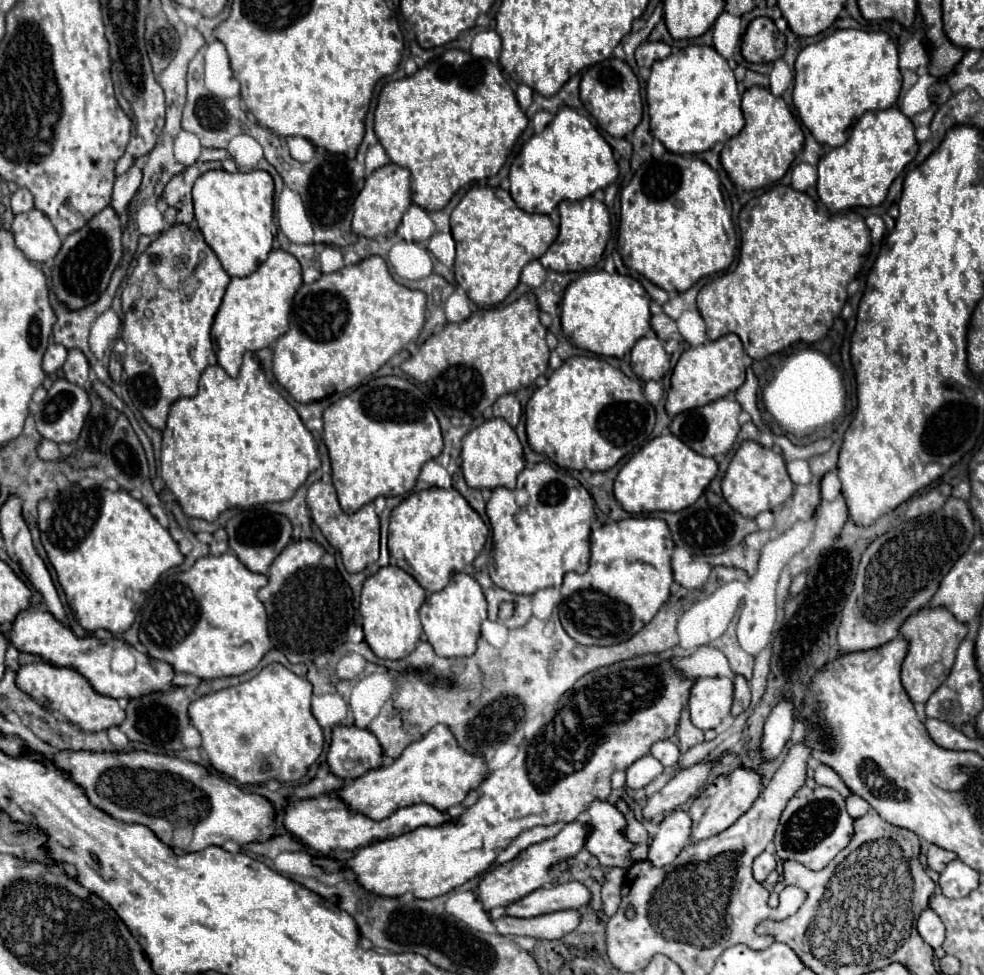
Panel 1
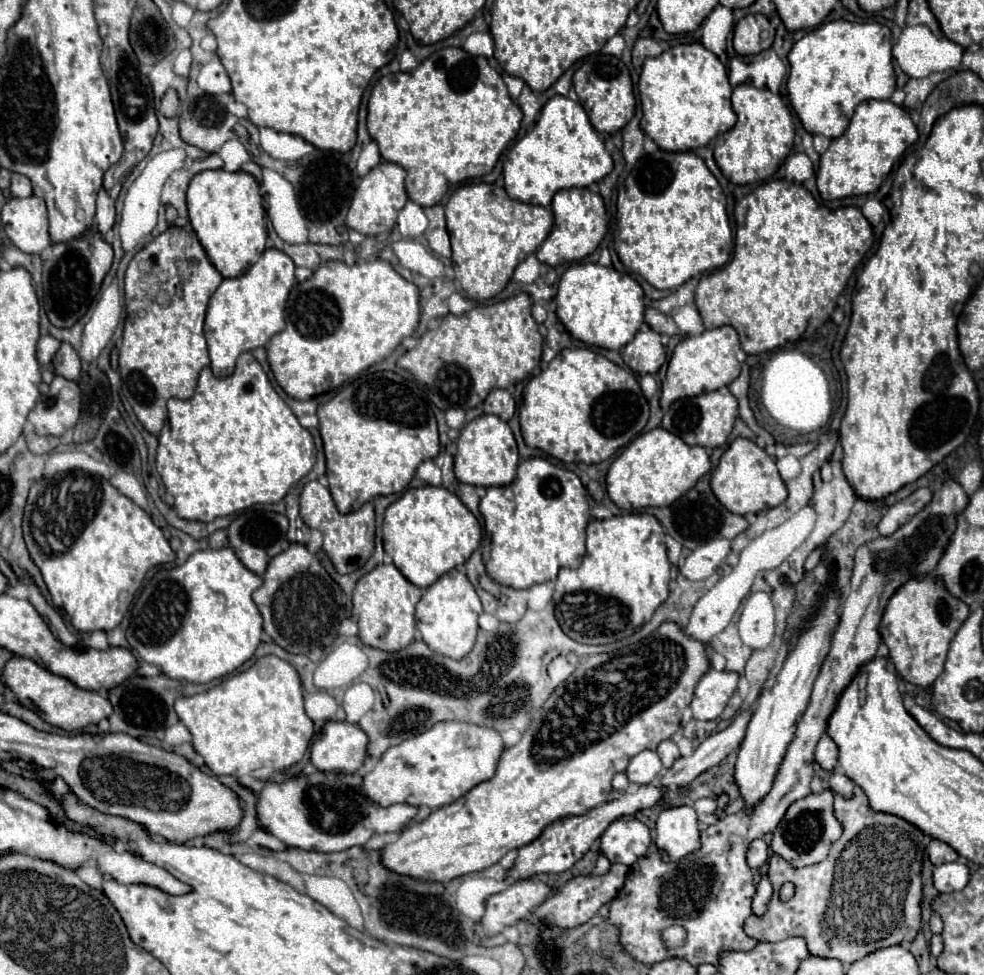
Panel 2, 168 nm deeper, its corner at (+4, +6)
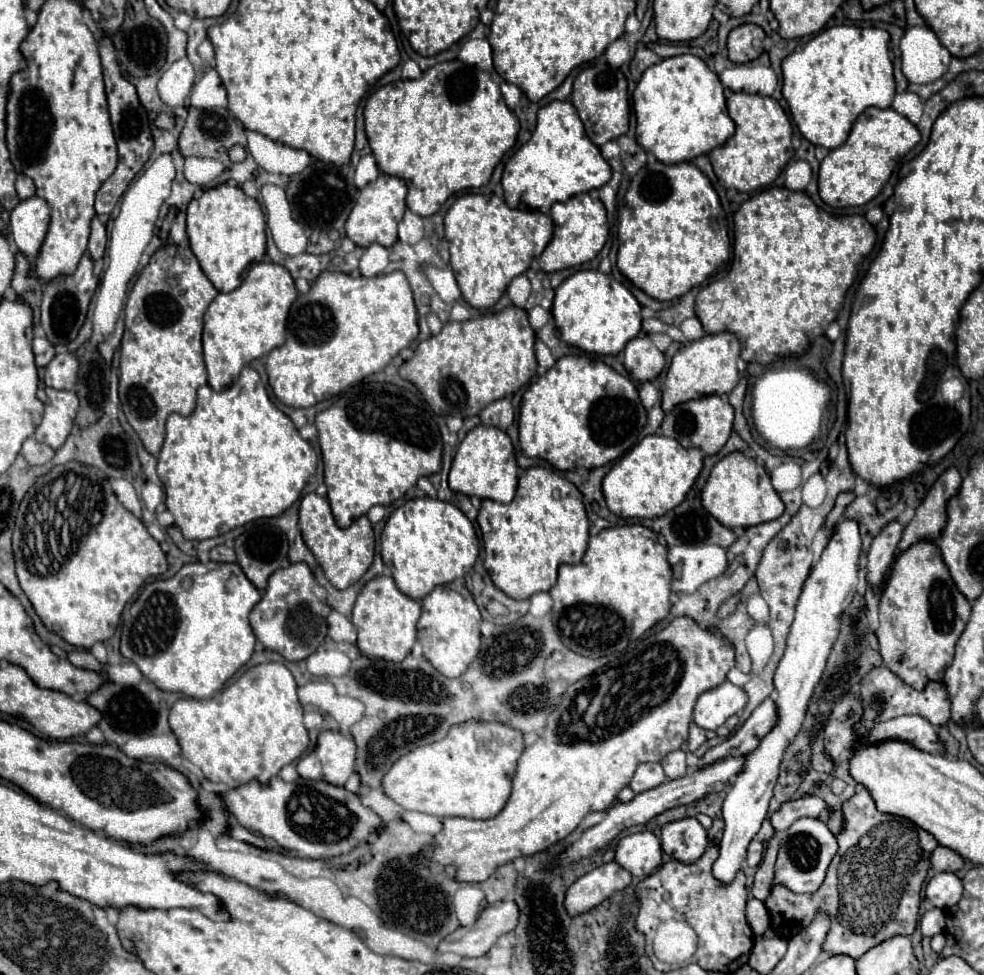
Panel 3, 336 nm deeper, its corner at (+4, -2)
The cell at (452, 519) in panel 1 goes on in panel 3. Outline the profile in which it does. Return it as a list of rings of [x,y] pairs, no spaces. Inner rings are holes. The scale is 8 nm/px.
[[[413,498],[399,506],[387,520],[381,534],[381,556],[391,570],[397,588],[423,600],[435,586],[449,584],[465,576],[479,554],[479,542],[469,518],[453,504],[437,498]]]

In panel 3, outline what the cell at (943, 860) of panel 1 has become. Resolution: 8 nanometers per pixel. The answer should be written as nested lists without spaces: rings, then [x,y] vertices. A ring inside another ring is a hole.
[[[937,846],[931,854],[931,866],[935,872],[957,872],[963,868],[963,858],[945,846]]]

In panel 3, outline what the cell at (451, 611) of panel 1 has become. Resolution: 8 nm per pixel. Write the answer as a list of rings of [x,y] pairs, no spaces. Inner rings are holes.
[[[437,586],[429,596],[423,600],[423,612],[417,624],[419,642],[423,646],[425,658],[431,666],[445,674],[447,678],[459,678],[467,666],[477,658],[479,644],[481,644],[481,612],[473,600],[473,596],[465,590],[465,596],[451,588],[451,586]]]

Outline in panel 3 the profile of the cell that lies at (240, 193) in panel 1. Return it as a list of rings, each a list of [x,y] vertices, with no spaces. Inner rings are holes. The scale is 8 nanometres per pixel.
[[[221,184],[193,198],[187,208],[189,246],[199,260],[201,270],[219,292],[235,290],[243,272],[263,260],[265,254],[265,216],[255,198],[249,198],[239,186]]]

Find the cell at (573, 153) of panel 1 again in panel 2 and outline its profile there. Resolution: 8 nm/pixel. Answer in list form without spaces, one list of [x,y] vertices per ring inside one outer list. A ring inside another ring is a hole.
[[[559,94],[543,106],[533,132],[523,136],[509,150],[503,164],[505,190],[509,198],[539,206],[549,206],[557,190],[587,188],[605,178],[611,170],[613,160],[605,150],[603,138],[591,126],[583,106]]]

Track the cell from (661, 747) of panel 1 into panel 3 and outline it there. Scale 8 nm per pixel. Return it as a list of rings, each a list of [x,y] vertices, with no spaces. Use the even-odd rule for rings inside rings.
[[[675,750],[671,754],[667,754],[663,760],[661,760],[661,766],[667,774],[669,780],[673,778],[681,778],[685,772],[687,772],[687,764],[685,764],[685,752],[683,750]]]

